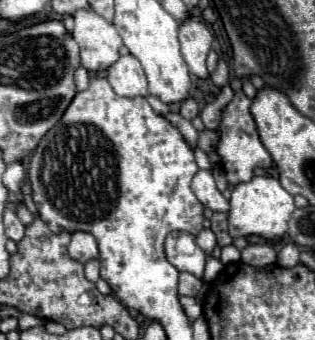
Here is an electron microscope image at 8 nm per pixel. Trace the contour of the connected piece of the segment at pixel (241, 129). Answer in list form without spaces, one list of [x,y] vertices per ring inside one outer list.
[[[235,91],[233,99],[223,109],[223,117],[221,117],[221,125],[219,125],[221,139],[217,143],[217,153],[221,155],[221,163],[227,173],[227,181],[233,187],[237,183],[249,181],[253,177],[255,167],[269,167],[271,165],[271,155],[267,153],[267,149],[263,147],[263,143],[257,135],[255,121],[249,113],[249,105],[251,105],[251,99],[243,91]]]

